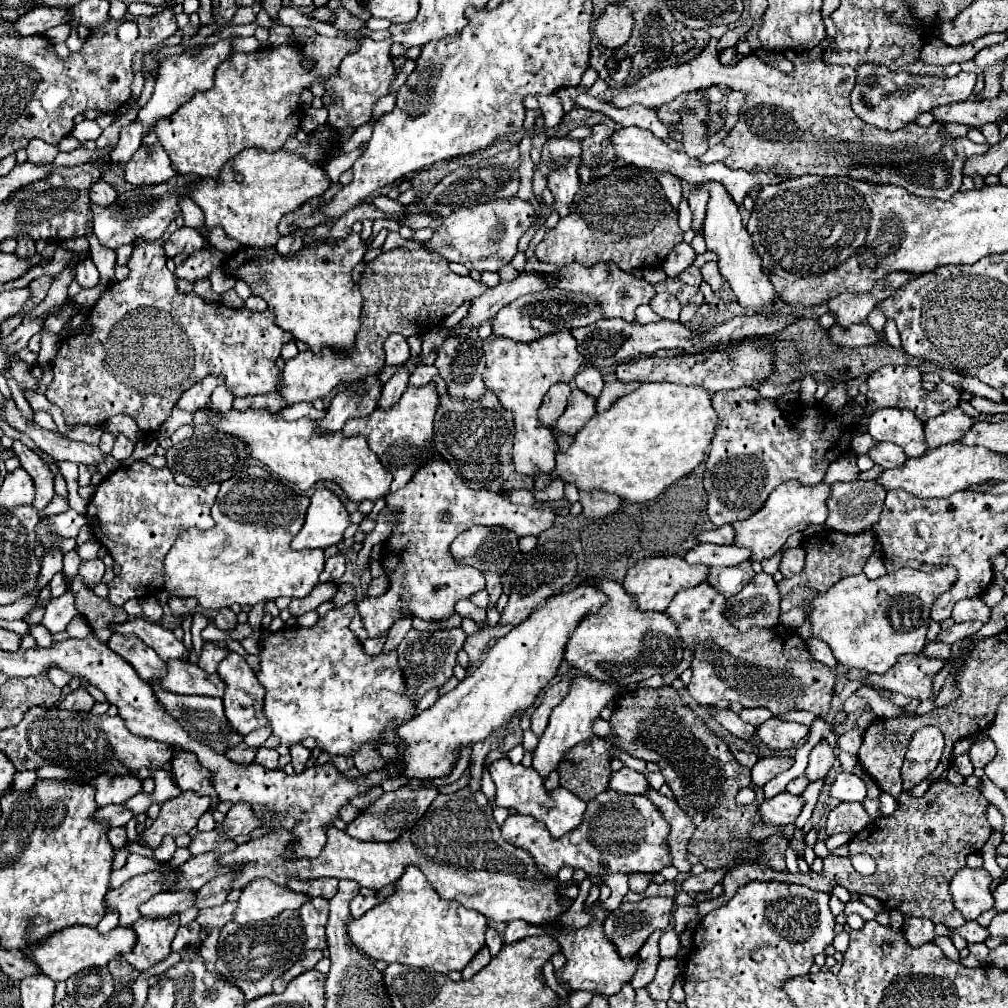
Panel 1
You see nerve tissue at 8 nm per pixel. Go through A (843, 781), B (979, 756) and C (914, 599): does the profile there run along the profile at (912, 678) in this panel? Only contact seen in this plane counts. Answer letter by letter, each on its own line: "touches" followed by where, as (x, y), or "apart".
A: apart
B: apart
C: touches (894, 663)

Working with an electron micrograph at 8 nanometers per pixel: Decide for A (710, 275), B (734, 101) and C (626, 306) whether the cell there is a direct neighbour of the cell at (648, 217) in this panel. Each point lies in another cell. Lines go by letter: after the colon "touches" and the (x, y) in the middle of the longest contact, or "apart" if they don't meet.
A: apart
B: apart
C: touches (581, 264)

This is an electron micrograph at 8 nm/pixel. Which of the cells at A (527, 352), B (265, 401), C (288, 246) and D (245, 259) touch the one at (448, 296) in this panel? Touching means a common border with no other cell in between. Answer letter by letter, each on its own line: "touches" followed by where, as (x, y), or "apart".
A: apart
B: touches (283, 398)
C: apart
D: touches (356, 333)

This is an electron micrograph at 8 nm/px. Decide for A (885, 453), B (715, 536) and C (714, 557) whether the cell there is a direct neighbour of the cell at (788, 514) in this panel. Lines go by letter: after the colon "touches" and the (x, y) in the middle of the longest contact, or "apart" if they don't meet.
A: apart
B: touches (735, 533)
C: touches (745, 547)

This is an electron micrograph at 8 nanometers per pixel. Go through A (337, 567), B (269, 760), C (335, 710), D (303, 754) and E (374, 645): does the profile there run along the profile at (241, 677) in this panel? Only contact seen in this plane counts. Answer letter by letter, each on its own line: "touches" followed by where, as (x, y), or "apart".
A: apart
B: apart
C: touches (264, 698)
D: apart
E: apart

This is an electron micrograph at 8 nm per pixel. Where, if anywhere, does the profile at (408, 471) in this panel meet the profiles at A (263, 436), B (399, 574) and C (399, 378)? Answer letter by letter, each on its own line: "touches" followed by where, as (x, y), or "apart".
A: touches (373, 453)
B: touches (413, 475)
C: touches (395, 402)

